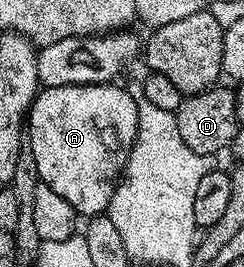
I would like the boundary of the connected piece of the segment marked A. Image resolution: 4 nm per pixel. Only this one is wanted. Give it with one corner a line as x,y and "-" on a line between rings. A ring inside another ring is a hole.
112,82
42,87
30,106
28,140
32,145
41,182
46,183
48,189
56,189
56,193
60,193
60,197
64,197
68,205
72,205
72,209
82,217
100,215
109,208
114,188
136,141
136,101
131,92
118,86
117,82

